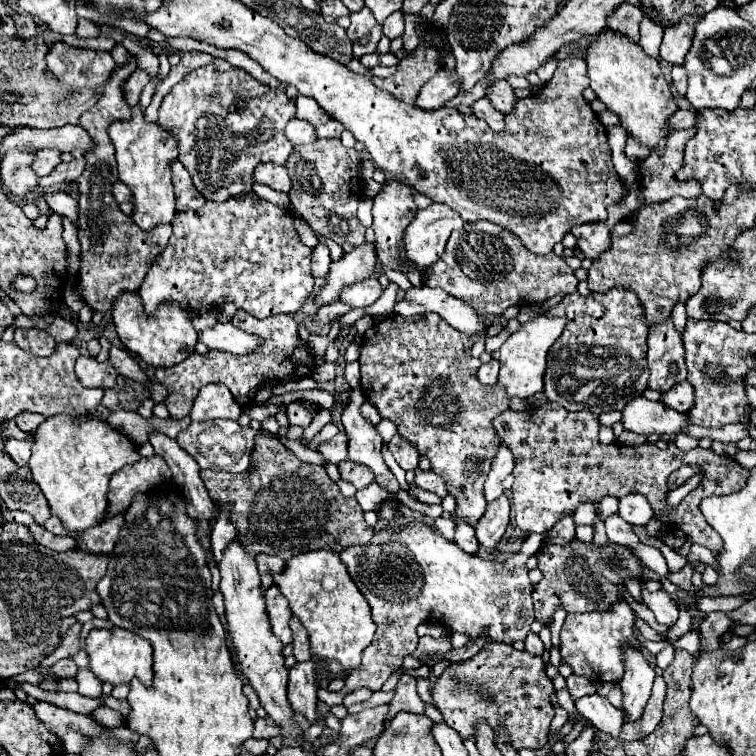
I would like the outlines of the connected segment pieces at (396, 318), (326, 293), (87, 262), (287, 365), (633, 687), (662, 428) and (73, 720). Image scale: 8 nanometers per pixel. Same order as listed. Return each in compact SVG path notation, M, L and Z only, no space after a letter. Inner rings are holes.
M426 313L426 315L410 317L410 319L402 319L402 315L392 315L392 317L388 317L388 319L382 319L380 323L374 323L374 325L364 333L364 337L362 337L362 347L360 347L360 359L358 359L358 361L360 361L360 373L362 373L362 391L364 391L366 399L378 409L378 413L380 413L382 417L386 417L386 419L390 419L392 423L396 423L400 437L404 437L408 443L412 443L412 445L418 449L420 455L426 455L426 457L430 459L432 471L438 473L438 475L444 479L448 493L454 495L454 499L456 499L456 511L454 511L454 515L456 515L458 519L468 521L468 523L476 523L476 521L484 515L484 511L486 511L486 499L484 499L482 487L484 487L484 481L486 481L486 477L488 477L492 459L494 459L494 455L498 453L498 447L500 447L500 439L498 439L498 435L496 435L494 429L492 429L492 419L498 417L500 413L504 413L504 411L508 409L510 399L508 399L506 391L500 389L498 385L482 385L482 383L476 379L476 371L478 371L478 367L480 367L482 363L480 363L480 359L468 355L468 353L470 353L470 347L472 347L470 337L464 335L464 333L460 333L460 331L456 331L454 327L450 327L440 315Z
M362 243L352 253L346 253L342 259L330 265L328 283L316 295L316 305L326 305L338 299L340 287L368 279L376 265L376 249L372 243Z
M128 55L126 65L116 65L110 79L104 85L104 93L98 99L98 105L94 105L86 115L82 115L80 125L88 131L88 135L94 141L94 147L86 151L86 171L78 177L78 193L80 193L80 231L78 239L82 245L80 255L80 281L78 281L78 293L84 301L90 303L94 311L110 311L114 299L124 291L138 291L140 283L144 281L144 275L152 267L154 259L162 249L166 249L166 243L172 235L172 227L164 225L156 231L142 233L128 215L124 215L118 209L118 203L114 201L110 189L118 181L118 169L114 159L114 145L108 137L108 127L112 121L118 119L130 119L130 107L124 99L124 83L130 77L132 71L138 69L136 57Z
M236 311L232 321L234 327L242 331L250 331L252 335L264 337L264 343L260 343L258 349L252 351L252 355L230 355L222 351L208 351L206 355L192 353L186 361L168 367L168 369L156 369L156 381L160 385L168 387L168 397L164 405L170 411L170 417L184 419L190 413L190 407L200 391L202 385L208 383L222 383L226 385L240 407L246 407L254 401L256 391L266 383L286 383L294 381L300 375L312 375L314 371L314 357L310 355L310 347L306 341L302 341L296 335L296 321L290 315L276 315L270 319L254 319L252 315L246 315L246 311Z
M626 649L624 653L626 671L620 681L624 695L624 713L628 715L628 721L638 721L650 699L650 689L656 673L638 651Z
M644 397L632 399L624 409L622 409L622 425L624 429L632 433L680 433L682 425L688 421L686 413L678 413L664 403L654 403Z
M38 701L34 705L34 713L58 737L62 737L68 731L76 731L76 733L82 733L86 737L102 735L102 725L98 727L90 719L90 715L80 715L80 713L70 711L70 709L56 707L56 705L50 705L44 701Z

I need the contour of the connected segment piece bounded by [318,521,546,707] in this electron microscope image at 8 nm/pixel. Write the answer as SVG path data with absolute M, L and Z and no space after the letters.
M416 521L406 527L384 529L376 533L370 543L354 545L342 551L340 559L348 567L348 573L358 585L360 593L370 603L372 619L378 629L376 629L376 637L372 645L366 647L362 653L362 665L350 673L342 691L332 693L328 689L318 689L318 699L324 701L328 707L334 707L334 705L340 705L344 697L356 689L366 687L370 691L380 691L382 683L402 667L402 659L416 649L419 638L416 635L416 628L430 617L440 617L446 629L454 633L464 633L470 639L482 635L484 641L500 641L508 645L512 645L514 641L524 641L526 635L530 633L530 625L534 623L534 607L532 607L532 597L530 597L534 587L528 579L528 569L524 563L542 547L544 539L546 535L528 535L516 555L512 555L504 563L496 563L496 561L484 561L476 555L466 555L466 551L442 539L442 535L434 533L426 523Z

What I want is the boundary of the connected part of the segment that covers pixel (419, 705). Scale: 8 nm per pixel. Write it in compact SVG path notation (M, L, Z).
M402 675L396 689L394 689L394 697L388 703L388 715L386 715L386 723L400 711L410 711L410 713L424 713L424 703L416 693L416 681L410 675Z

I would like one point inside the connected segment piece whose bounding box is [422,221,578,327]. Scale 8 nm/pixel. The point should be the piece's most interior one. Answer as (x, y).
(486, 266)

